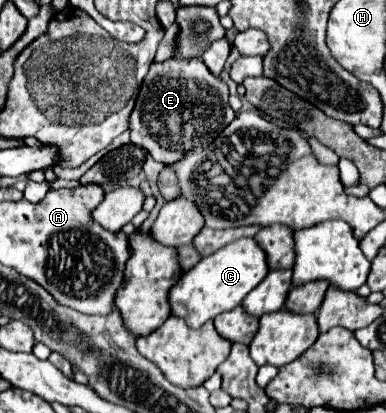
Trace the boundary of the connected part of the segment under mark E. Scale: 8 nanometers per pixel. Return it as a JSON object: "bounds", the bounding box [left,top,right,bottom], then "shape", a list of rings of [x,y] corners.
{"bounds":[128,58,234,164],"shape":[[[172,58],[150,66],[130,114],[128,130],[130,140],[146,148],[154,160],[172,164],[190,152],[202,152],[234,116],[234,110],[228,106],[228,86],[212,76],[200,58]]]}

